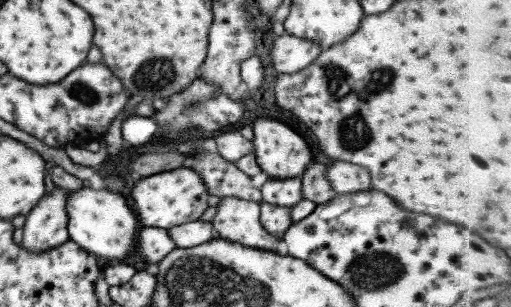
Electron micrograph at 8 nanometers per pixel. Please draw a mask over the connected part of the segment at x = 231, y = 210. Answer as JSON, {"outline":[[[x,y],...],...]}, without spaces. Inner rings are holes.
{"outline":[[[233,196],[221,197],[210,225],[214,235],[244,247],[276,251],[276,238],[270,238],[259,222],[259,204]]]}

